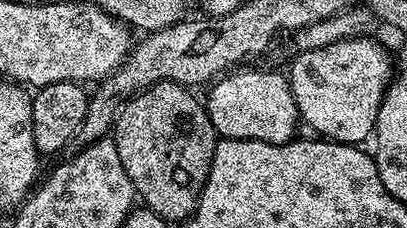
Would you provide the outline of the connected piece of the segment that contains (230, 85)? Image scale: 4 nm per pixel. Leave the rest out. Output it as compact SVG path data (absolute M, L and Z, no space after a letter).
M238 68L219 77L209 87L210 95L204 98L215 135L222 138L251 138L268 144L295 141L300 119L289 77L285 73L277 74L274 70L244 69Z

